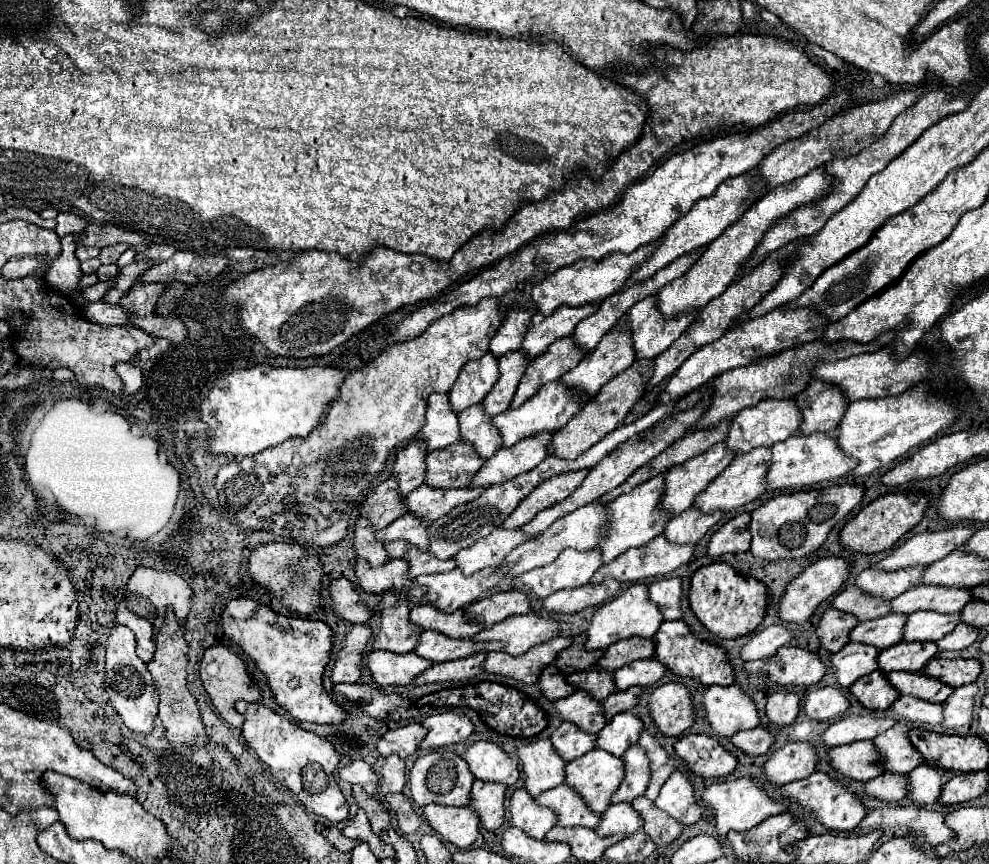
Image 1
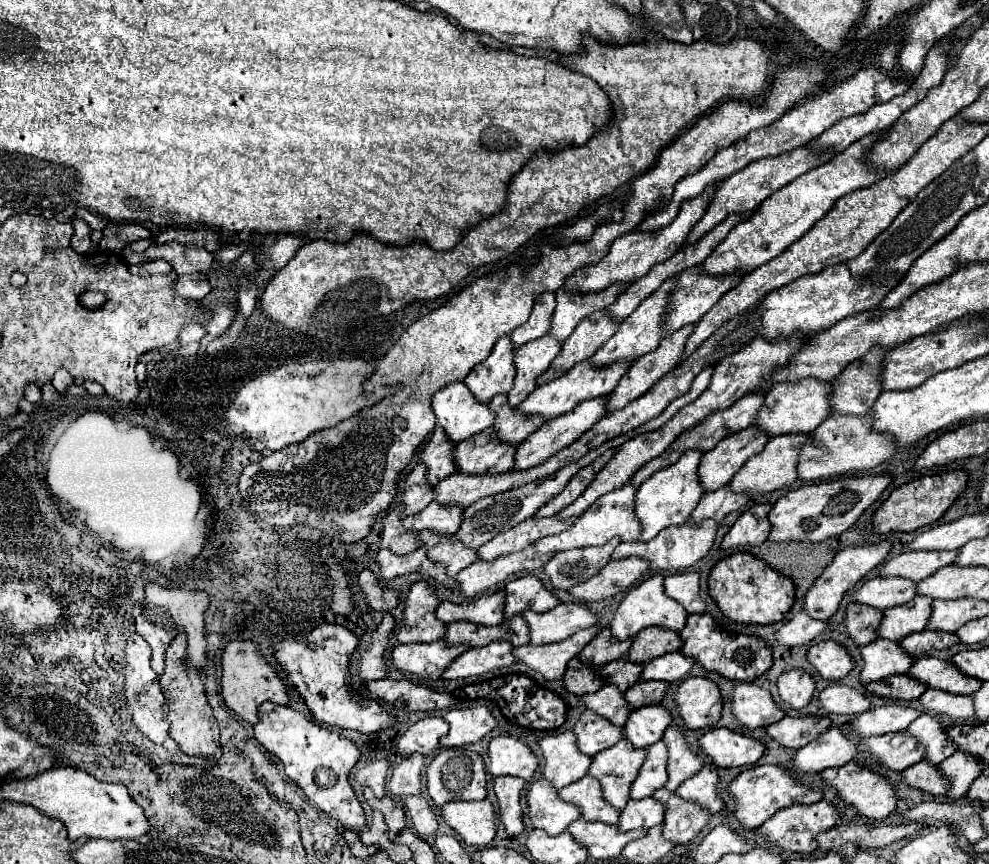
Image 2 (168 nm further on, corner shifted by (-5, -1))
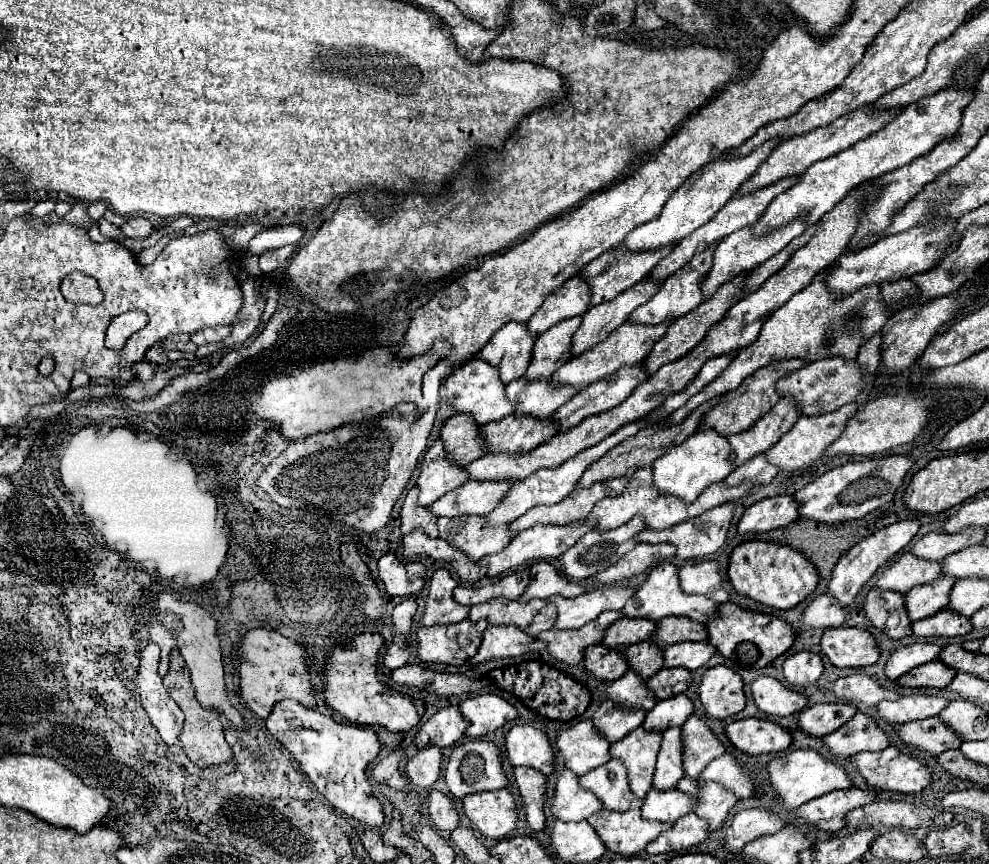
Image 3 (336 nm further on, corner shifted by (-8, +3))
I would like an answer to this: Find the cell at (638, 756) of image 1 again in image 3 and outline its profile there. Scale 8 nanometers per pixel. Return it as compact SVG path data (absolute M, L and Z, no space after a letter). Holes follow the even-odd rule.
M669 727L663 733L661 751L657 755L657 769L655 769L653 787L671 789L685 775L681 753L683 753L683 729Z

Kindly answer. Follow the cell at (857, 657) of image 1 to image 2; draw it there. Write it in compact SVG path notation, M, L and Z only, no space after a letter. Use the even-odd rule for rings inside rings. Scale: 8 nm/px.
M876 639L860 647L860 653L862 653L862 671L860 671L862 685L880 681L896 673L906 673L914 663L914 659L910 659L900 649L898 643L888 639Z

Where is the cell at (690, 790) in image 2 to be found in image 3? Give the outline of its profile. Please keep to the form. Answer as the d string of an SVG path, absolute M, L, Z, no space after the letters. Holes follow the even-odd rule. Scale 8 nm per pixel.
M729 753L717 757L707 765L707 769L699 775L701 781L717 781L731 789L737 797L745 799L753 795L753 781L743 771L743 767L737 763L737 759Z

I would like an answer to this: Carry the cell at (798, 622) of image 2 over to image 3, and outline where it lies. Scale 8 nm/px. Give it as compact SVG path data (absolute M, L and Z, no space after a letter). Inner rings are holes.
M819 595L803 613L803 625L813 627L841 627L847 619L847 607L843 607L835 597Z

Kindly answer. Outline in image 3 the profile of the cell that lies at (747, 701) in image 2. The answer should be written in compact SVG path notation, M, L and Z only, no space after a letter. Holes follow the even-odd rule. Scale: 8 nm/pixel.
M759 677L753 685L753 699L755 705L765 713L773 717L787 717L791 713L797 713L807 707L807 695L793 691L785 687L775 677Z

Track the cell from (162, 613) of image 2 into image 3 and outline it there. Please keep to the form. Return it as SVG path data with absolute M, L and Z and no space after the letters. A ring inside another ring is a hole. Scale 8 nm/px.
M161 593L155 605L155 615L151 619L151 639L161 647L161 663L159 663L159 675L165 677L169 671L169 653L173 649L179 649L181 657L185 659L191 679L195 685L195 693L199 703L209 711L219 711L227 717L227 721L235 729L247 729L245 719L239 715L239 711L231 705L227 689L225 689L225 671L223 671L223 659L221 659L221 647L217 639L217 621L197 603L183 603L177 601L171 593Z

